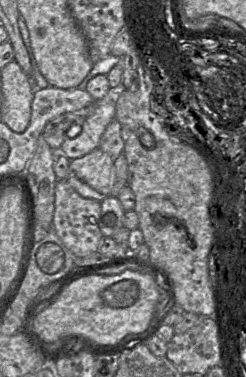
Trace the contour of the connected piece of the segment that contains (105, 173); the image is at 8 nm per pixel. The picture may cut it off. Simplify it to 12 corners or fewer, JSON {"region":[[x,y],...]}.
{"region":[[99,147],[71,159],[69,172],[104,195],[114,158]]}

